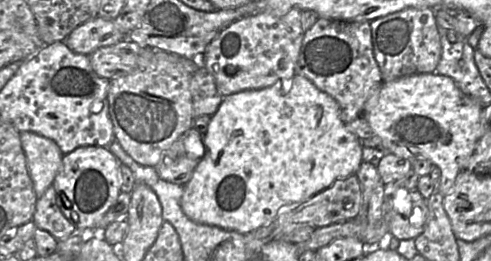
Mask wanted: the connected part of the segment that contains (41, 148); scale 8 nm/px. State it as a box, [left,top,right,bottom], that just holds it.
[20,132,64,198]

